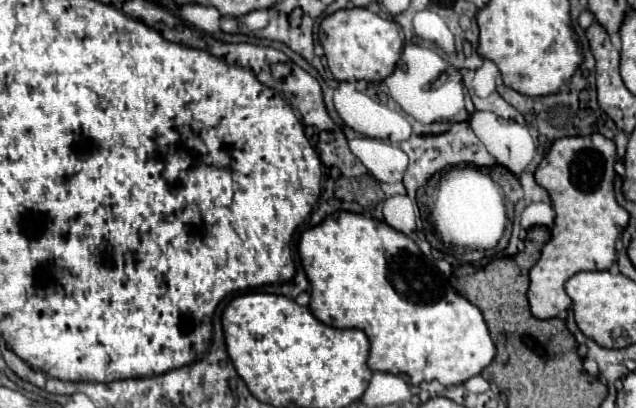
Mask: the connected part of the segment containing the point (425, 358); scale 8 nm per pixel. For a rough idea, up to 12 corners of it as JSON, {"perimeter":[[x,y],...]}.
{"perimeter":[[340,211],[304,231],[310,311],[372,371],[462,385],[496,349],[416,243]]}

